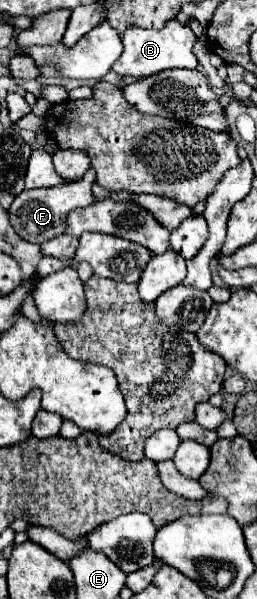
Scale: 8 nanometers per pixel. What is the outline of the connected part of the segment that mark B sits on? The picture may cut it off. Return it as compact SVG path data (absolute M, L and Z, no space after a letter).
M169 20L163 30L143 30L143 28L127 28L121 36L123 40L123 54L113 64L113 70L119 76L131 76L135 80L153 76L163 70L173 68L195 68L197 56L193 54L193 46L199 40L189 24L179 24L177 20Z

